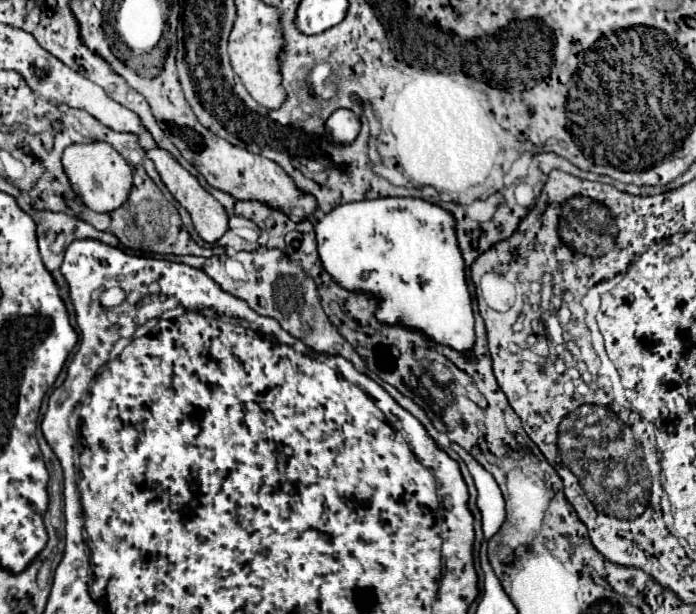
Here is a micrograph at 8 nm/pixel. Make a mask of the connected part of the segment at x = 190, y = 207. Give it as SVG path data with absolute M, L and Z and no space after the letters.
M142 147L146 151L146 157L152 159L162 183L166 185L166 189L172 193L172 197L190 213L194 229L198 231L198 235L208 241L208 243L216 243L228 229L228 215L224 213L224 207L198 183L198 179L194 175L190 175L166 149L160 147Z

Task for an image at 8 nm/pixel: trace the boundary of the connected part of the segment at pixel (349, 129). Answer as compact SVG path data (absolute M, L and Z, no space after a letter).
M338 109L326 119L324 127L336 145L350 145L360 133L360 119L350 109Z

